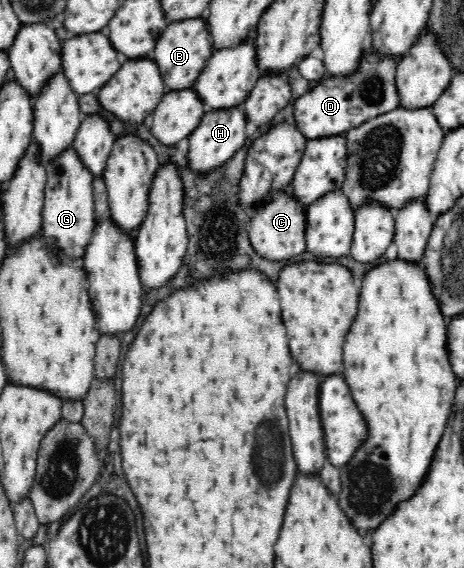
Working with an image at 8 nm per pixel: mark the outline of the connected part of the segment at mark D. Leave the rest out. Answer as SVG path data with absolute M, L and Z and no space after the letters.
M371 54L362 64L355 83L338 83L335 78L323 79L310 92L298 97L294 103L293 126L310 141L326 140L330 137L341 136L351 127L358 126L364 121L389 113L397 109L397 90L395 90L396 63L384 61Z

